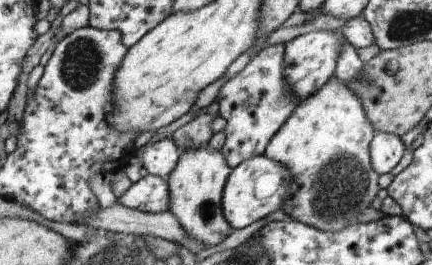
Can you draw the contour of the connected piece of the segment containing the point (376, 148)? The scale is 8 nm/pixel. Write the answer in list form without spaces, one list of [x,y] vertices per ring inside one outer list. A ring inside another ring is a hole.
[[[376,133],[370,141],[371,168],[377,174],[388,173],[402,157],[404,145],[398,136]]]

